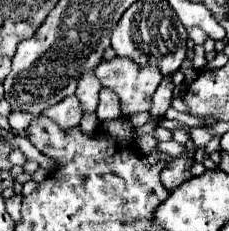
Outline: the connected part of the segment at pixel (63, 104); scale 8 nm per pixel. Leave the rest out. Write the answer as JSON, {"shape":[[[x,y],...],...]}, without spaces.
{"shape":[[[70,95],[66,99],[62,99],[58,105],[46,109],[44,113],[46,117],[50,117],[54,123],[62,125],[62,129],[70,129],[74,125],[78,125],[78,121],[82,119],[84,111],[80,107],[80,101],[76,95]]]}

